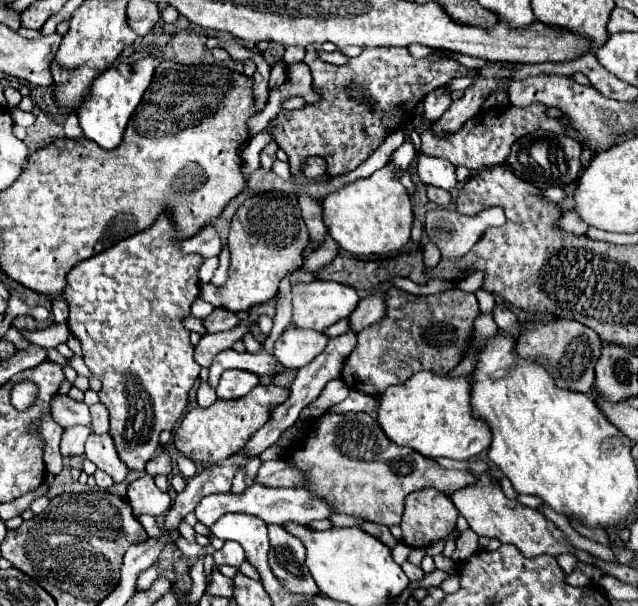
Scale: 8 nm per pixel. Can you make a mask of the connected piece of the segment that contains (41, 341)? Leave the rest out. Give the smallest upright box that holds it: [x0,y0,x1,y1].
[21,323,69,349]

